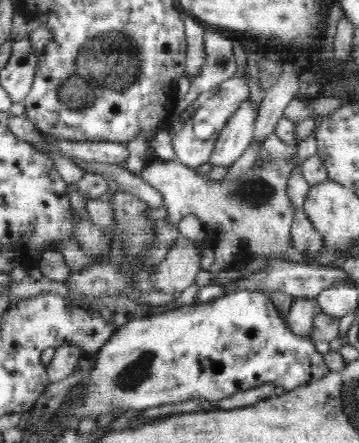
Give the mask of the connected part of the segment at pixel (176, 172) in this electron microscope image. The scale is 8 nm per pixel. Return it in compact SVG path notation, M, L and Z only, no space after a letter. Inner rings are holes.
M298 154L290 160L277 158L274 161L263 162L260 166L254 164L234 183L230 183L226 178L218 181L218 183L211 183L206 178L207 168L195 169L179 161L170 160L169 162L156 161L148 165L139 176L146 181L147 185L152 187L154 191L158 191L162 196L162 199L164 199L164 205L162 206L167 209L168 215L166 218L169 221L177 225L185 215L195 215L204 223L205 230L215 249L215 260L208 271L216 275L222 270L230 269L235 253L242 253L242 251L248 251L255 257L280 258L292 263L306 261L306 255L298 252L292 246L291 236L292 221L294 221L296 208L294 208L293 200L288 194L288 179L290 179L290 173L297 166Z

